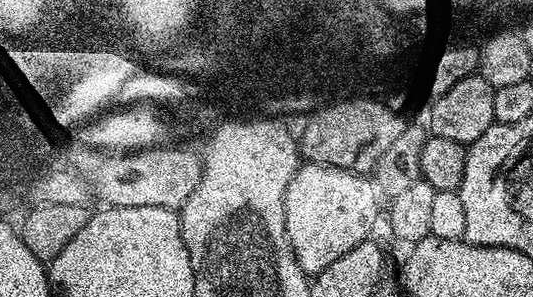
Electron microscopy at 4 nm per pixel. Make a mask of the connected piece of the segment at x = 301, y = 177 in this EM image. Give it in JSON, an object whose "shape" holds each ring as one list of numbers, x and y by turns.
{"shape":[[317,162,299,165,286,189,286,232,294,248,294,258,308,276,319,274,344,252,367,241,378,222,376,187,366,174,319,166]]}

